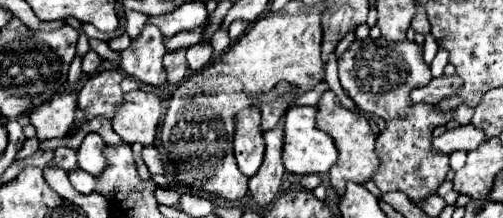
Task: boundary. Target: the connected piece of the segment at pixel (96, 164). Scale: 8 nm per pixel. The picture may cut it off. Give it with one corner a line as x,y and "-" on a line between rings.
91,132
85,136
83,144
79,146
77,150
77,164
81,170
89,172
89,174
101,174
103,170
103,142
101,142
101,136

